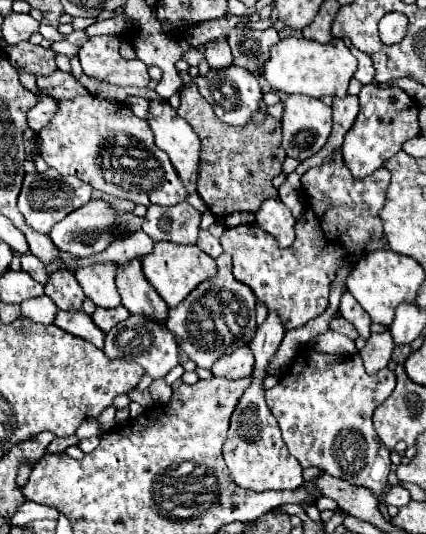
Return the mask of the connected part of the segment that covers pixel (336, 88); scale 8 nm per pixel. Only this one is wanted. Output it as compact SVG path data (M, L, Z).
M284 38L280 44L272 46L270 60L264 64L264 78L274 92L282 94L304 94L310 98L338 96L344 98L348 82L356 72L356 58L350 54L346 44L332 38L328 44L304 40L304 38Z

